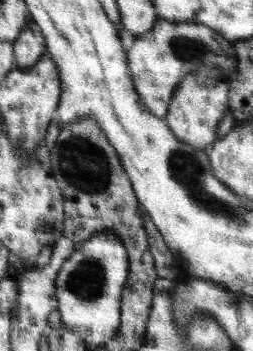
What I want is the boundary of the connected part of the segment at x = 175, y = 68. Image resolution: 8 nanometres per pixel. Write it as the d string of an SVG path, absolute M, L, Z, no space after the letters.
M161 18L147 33L129 39L126 54L131 74L135 74L134 86L139 86L139 94L143 94L147 110L155 110L159 119L165 119L169 101L187 73L200 67L220 67L223 73L229 74L237 61L234 42L227 40L216 29L189 20L171 22Z

